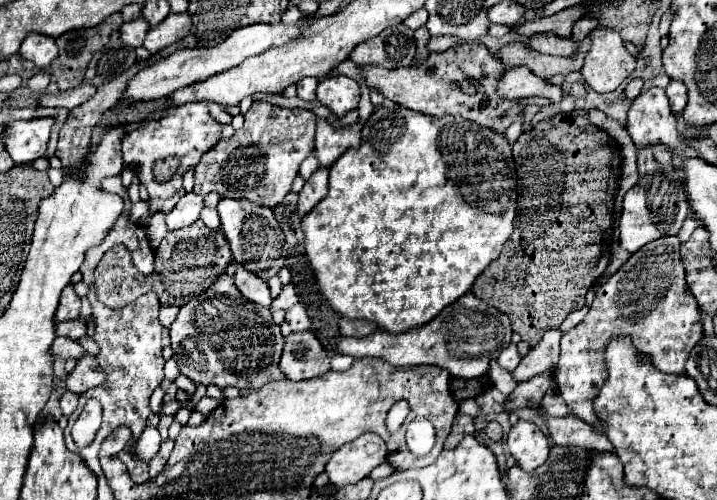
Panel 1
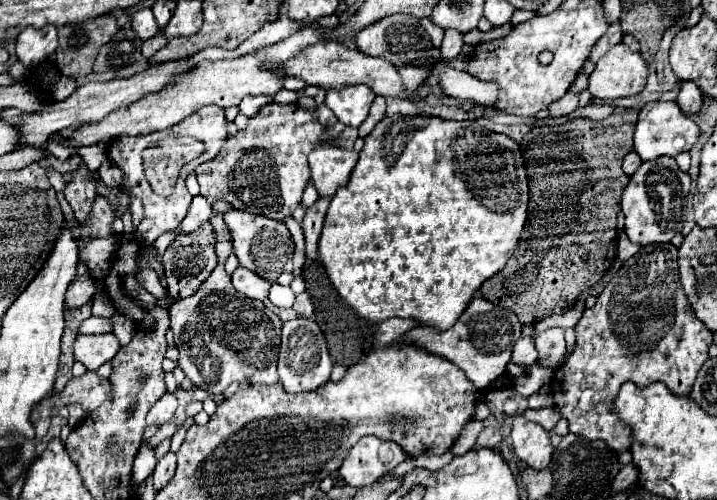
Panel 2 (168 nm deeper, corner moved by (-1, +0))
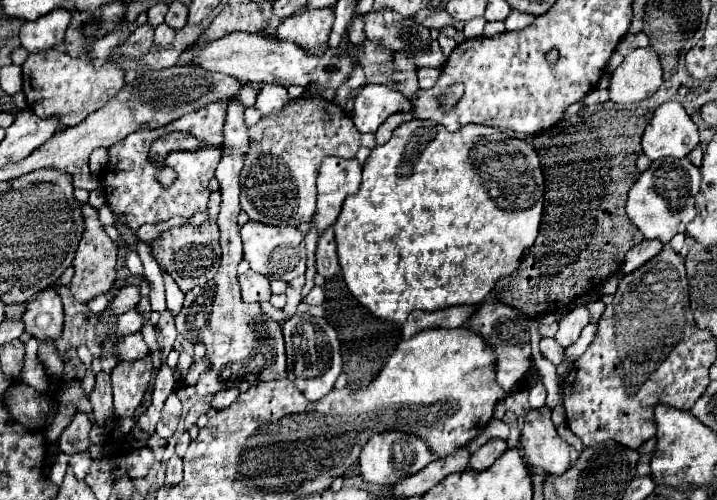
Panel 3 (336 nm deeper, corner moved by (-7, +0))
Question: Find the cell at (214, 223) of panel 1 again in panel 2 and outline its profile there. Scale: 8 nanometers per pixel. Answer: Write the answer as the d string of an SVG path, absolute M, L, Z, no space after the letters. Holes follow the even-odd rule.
M238 265L232 273L232 285L244 293L246 297L250 299L260 299L264 301L268 297L268 289L270 289L270 283L262 277L258 277L256 273L252 273L250 269L244 269L242 265Z

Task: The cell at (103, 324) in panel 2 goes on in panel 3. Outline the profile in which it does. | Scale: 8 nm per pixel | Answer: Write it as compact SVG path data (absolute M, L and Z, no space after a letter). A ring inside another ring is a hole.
M130 309L128 313L120 315L118 323L116 323L116 331L122 333L122 335L142 331L142 327L144 327L144 315L140 311L136 311L136 309Z

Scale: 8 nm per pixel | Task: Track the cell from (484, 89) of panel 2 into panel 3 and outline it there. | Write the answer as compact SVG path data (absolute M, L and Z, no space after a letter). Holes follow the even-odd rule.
M422 67L418 69L418 81L420 81L420 89L430 89L440 77L440 69L428 69Z

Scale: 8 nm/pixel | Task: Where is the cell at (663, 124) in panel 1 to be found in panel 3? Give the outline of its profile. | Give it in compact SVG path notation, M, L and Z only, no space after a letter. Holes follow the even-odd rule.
M678 101L662 103L656 111L652 121L646 125L646 131L642 135L642 151L652 161L660 157L686 157L694 147L698 145L698 127L688 117L684 107Z

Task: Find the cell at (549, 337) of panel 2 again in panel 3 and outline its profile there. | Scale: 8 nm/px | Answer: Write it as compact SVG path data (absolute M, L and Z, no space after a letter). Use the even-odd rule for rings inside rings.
M576 307L572 309L568 315L564 315L560 319L560 329L556 333L556 341L562 345L562 347L570 347L578 337L580 337L580 331L590 323L590 311L586 307Z

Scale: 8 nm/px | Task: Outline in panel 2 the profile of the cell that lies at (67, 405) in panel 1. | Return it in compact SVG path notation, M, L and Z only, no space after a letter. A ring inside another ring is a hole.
M72 403L72 405L68 407L68 423L70 423L72 427L78 427L84 417L86 417L86 413L82 411L82 407L80 407L78 403Z

